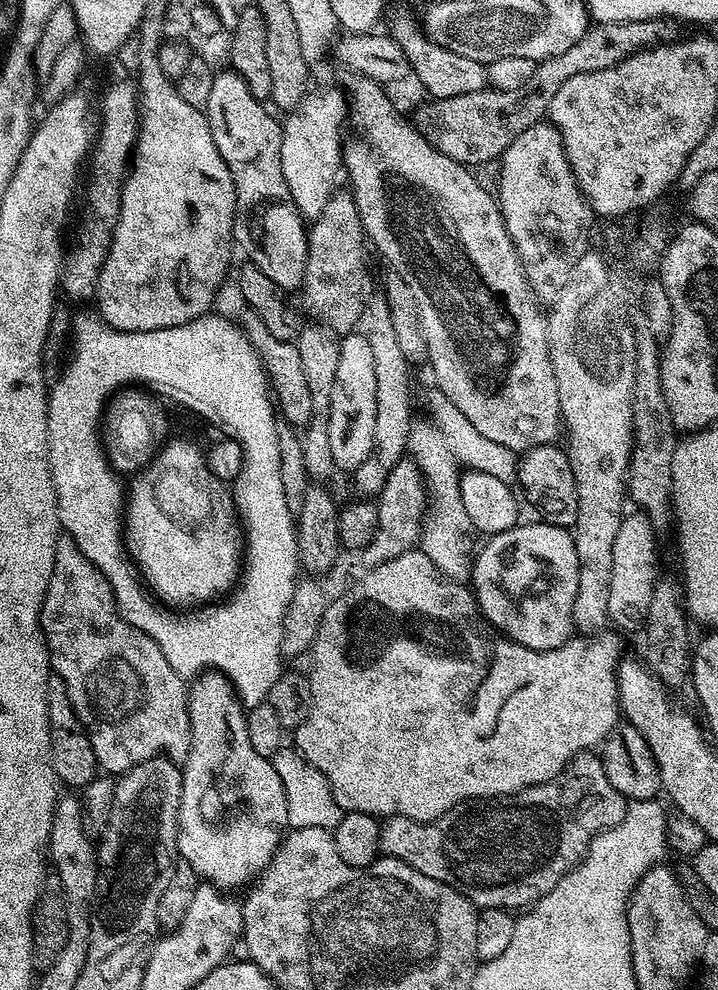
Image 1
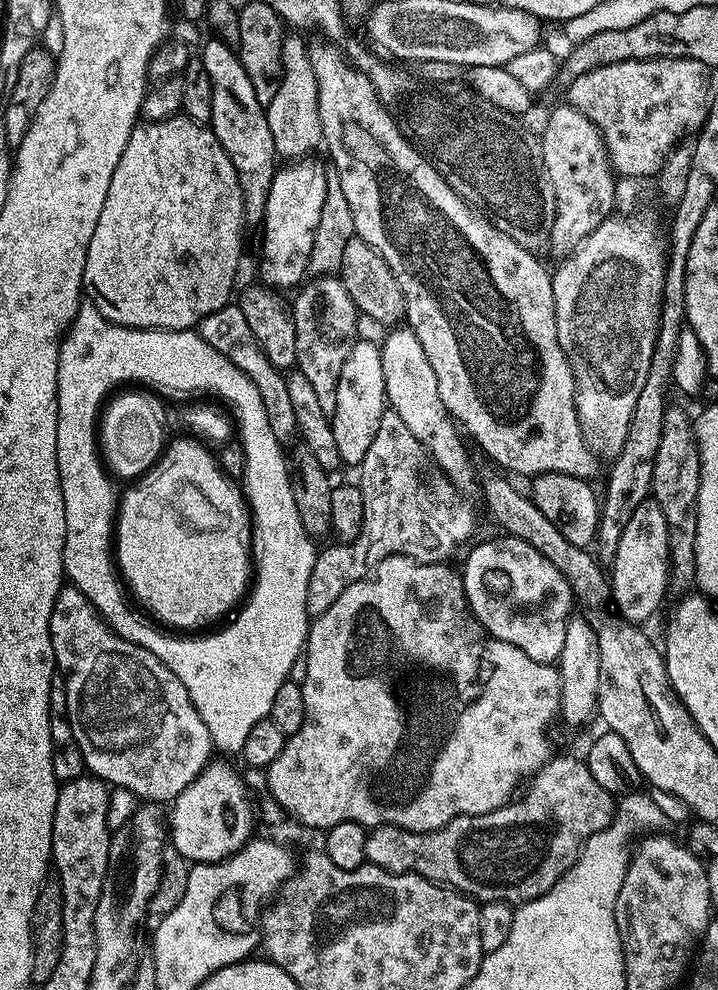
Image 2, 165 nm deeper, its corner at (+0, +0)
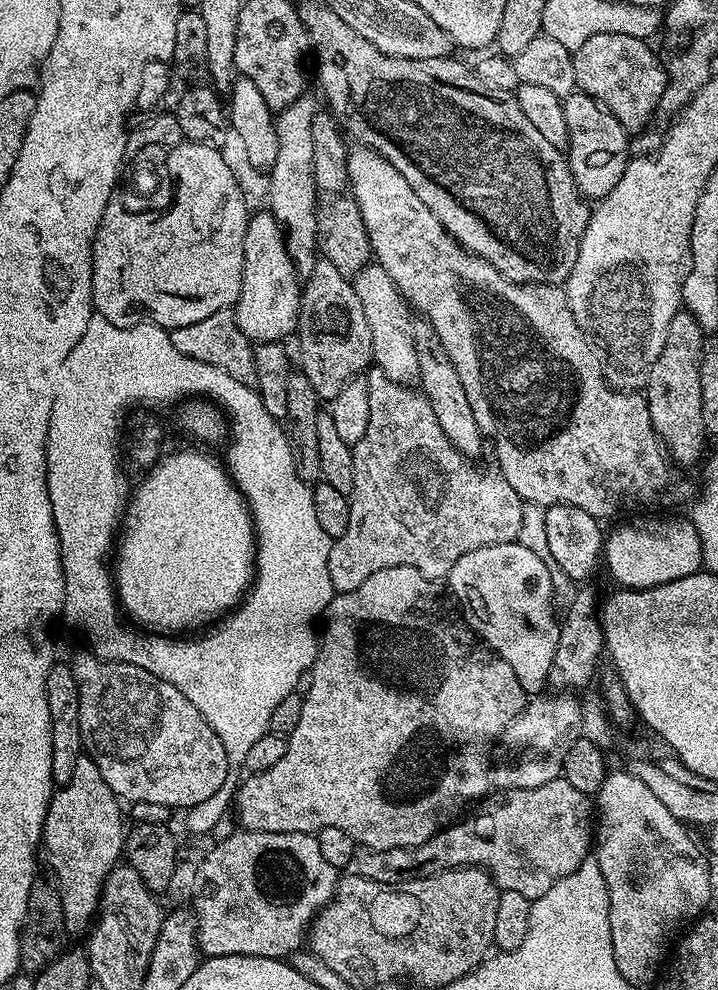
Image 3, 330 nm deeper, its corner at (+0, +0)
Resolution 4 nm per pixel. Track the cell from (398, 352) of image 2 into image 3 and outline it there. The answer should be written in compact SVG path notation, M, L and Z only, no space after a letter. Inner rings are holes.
M370 262L354 278L356 293L366 310L366 323L370 325L372 359L375 367L399 384L411 385L419 377L418 350L414 331L414 312L404 295L394 286L390 274L378 263Z

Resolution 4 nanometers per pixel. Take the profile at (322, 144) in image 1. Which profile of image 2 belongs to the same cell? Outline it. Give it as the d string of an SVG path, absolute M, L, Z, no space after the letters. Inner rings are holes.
M306 158L284 167L288 168L281 167L275 173L269 188L262 221L264 237L260 240L260 276L264 279L261 281L272 290L295 289L309 275L314 230L318 230L318 217L322 214L322 202L326 198L325 165L315 164L312 158Z

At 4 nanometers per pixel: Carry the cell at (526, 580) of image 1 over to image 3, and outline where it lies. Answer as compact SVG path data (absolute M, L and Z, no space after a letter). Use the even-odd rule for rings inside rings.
M517 542L482 546L478 550L470 550L470 554L462 554L462 558L454 562L454 566L448 571L446 583L452 587L451 595L460 599L459 607L468 627L497 656L510 662L510 670L518 674L518 682L525 694L543 693L548 684L560 632L558 612L553 607L551 574L545 562Z

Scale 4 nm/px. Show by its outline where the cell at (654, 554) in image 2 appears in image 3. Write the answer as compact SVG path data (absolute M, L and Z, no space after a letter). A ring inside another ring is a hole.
M660 516L657 520L636 520L607 533L602 550L608 572L620 588L657 588L666 582L701 571L702 542L691 519Z

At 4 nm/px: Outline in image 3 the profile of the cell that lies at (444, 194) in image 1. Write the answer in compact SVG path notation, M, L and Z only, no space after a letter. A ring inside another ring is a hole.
M352 146L348 150L348 183L350 195L355 200L358 210L362 214L362 222L366 222L366 234L370 238L370 246L375 263L380 264L386 274L398 286L398 290L404 295L405 301L423 319L428 321L438 334L438 338L444 347L444 353L450 358L454 370L458 370L458 378L462 380L462 386L466 390L466 398L470 398L470 410L474 410L474 418L478 418L478 426L485 437L496 447L496 460L500 463L499 475L520 496L520 499L541 506L549 504L569 504L586 510L586 514L597 518L612 516L623 508L636 508L639 504L656 504L661 500L668 504L672 500L672 487L676 484L676 472L669 455L664 450L664 444L660 441L660 435L654 430L647 399L640 392L617 392L607 380L604 379L604 365L593 341L578 326L574 314L568 305L568 299L563 287L554 284L516 284L508 280L490 262L486 262L481 256L462 247L462 245L447 232L430 214L430 206L410 190L410 182L386 162L386 158L378 155L373 148Z

